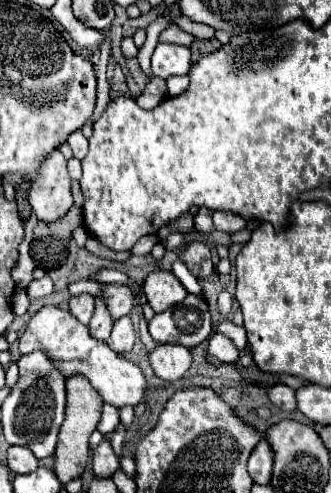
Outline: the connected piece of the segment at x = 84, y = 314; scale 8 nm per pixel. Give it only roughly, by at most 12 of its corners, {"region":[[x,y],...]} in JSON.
{"region":[[79,294],[69,300],[69,310],[77,320],[89,324],[95,312],[95,298]]}

